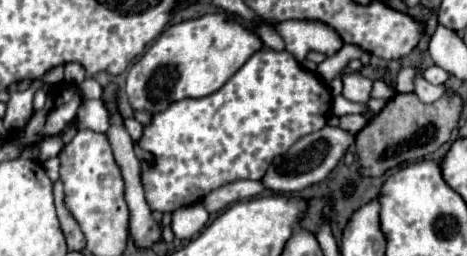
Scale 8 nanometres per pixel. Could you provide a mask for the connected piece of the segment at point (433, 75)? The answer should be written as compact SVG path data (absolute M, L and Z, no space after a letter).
M434 64L434 66L430 66L430 68L424 70L424 78L428 82L432 82L432 84L444 84L448 80L448 72L444 68L440 68L440 66Z

